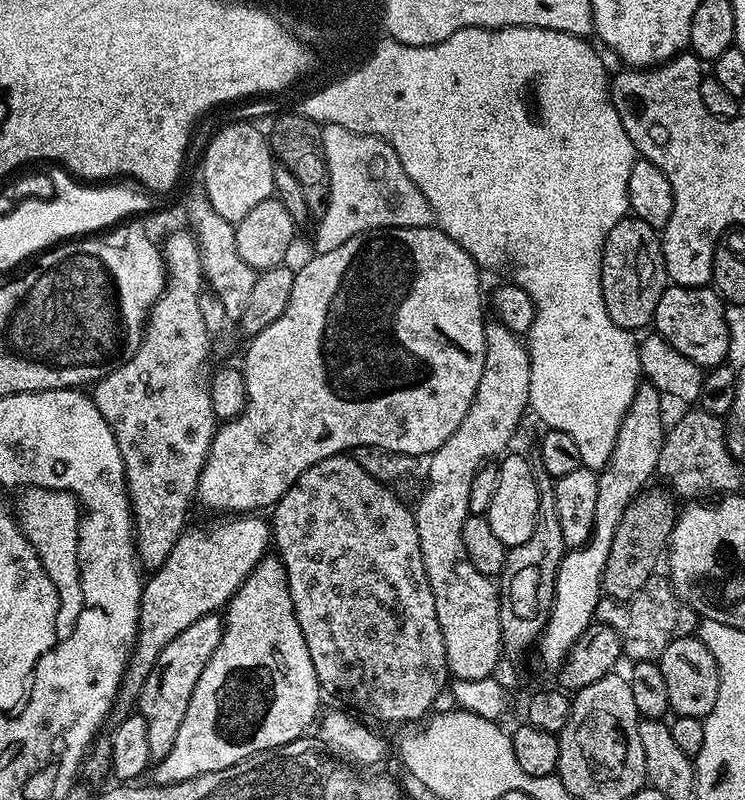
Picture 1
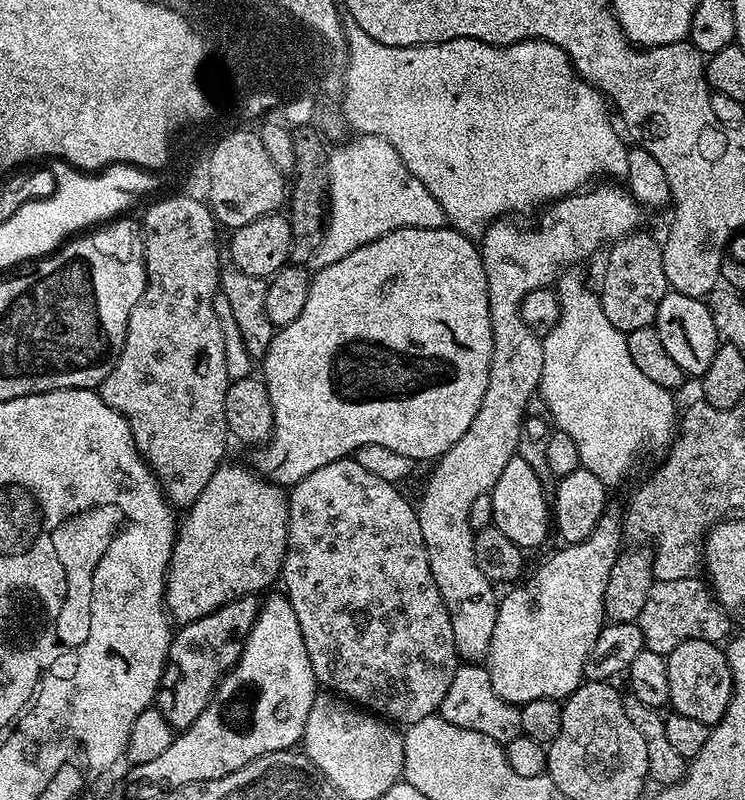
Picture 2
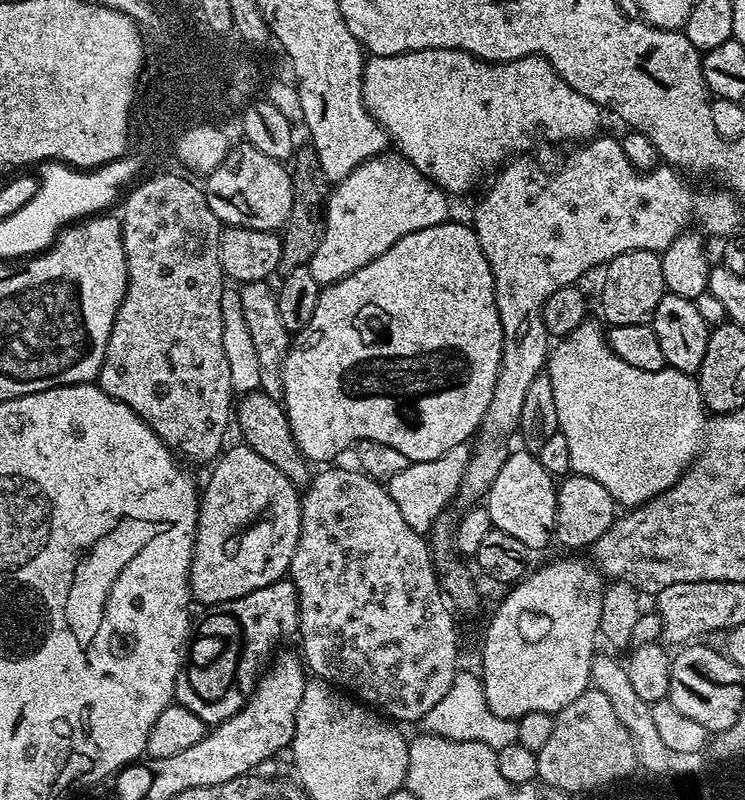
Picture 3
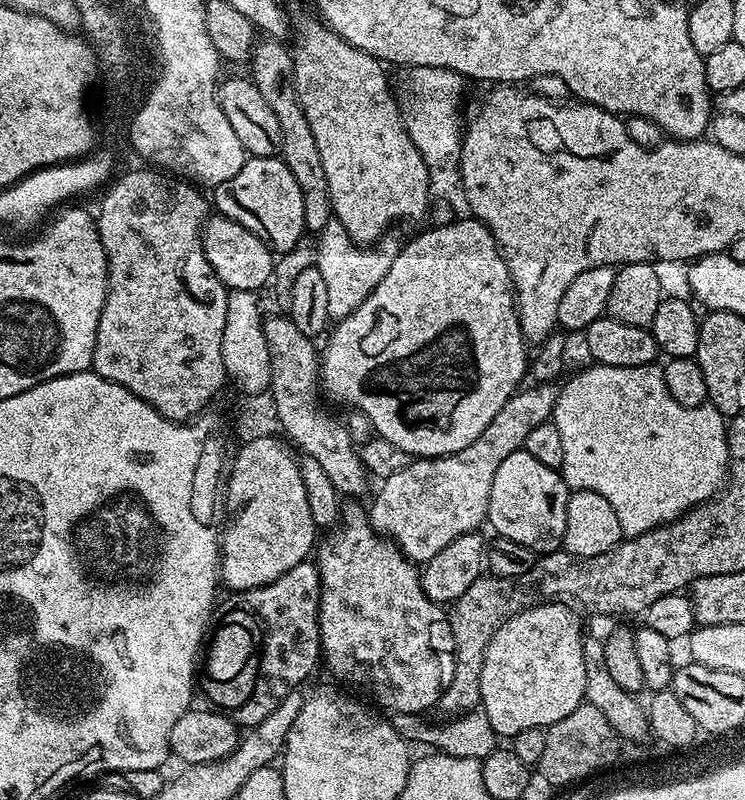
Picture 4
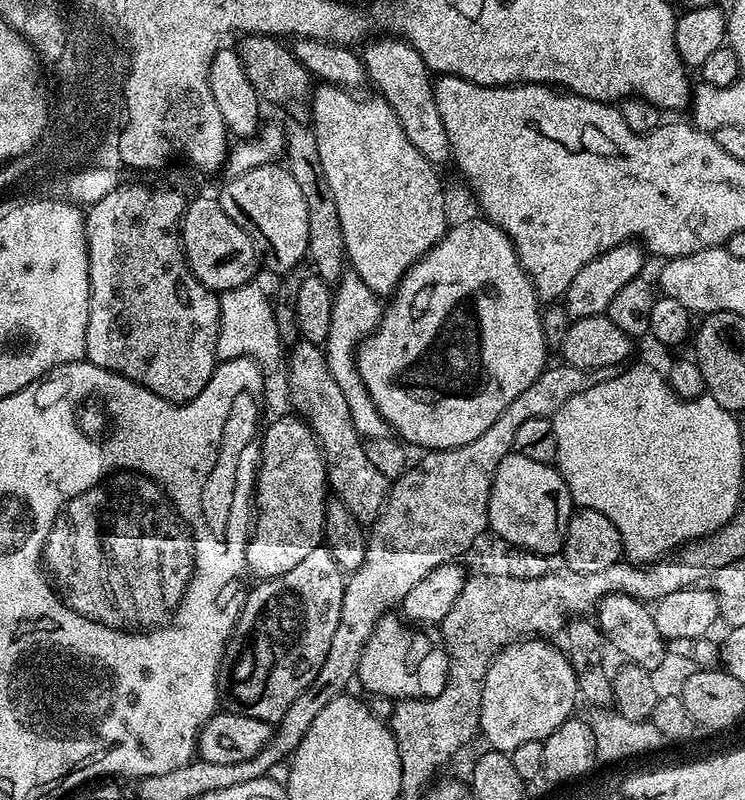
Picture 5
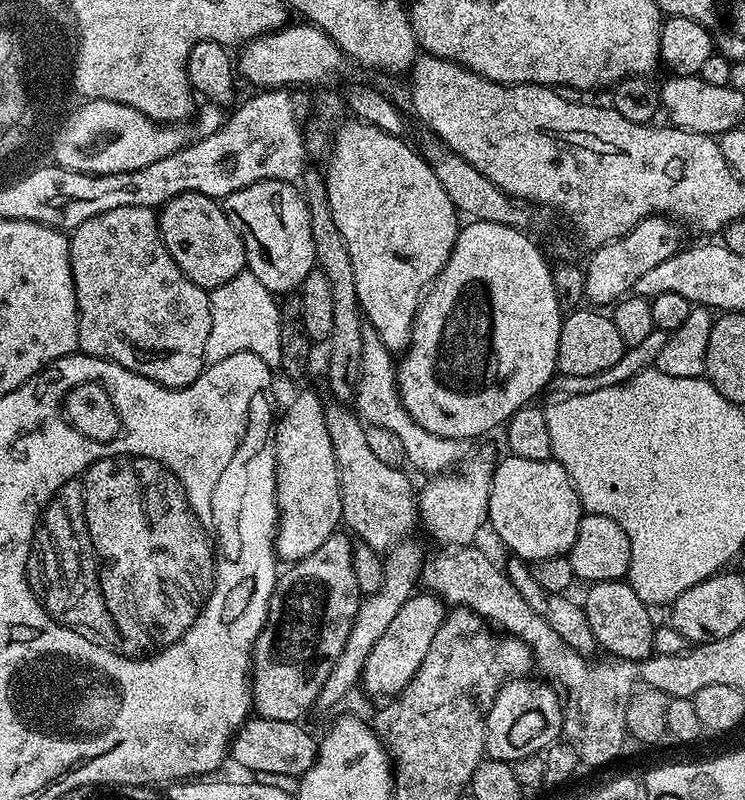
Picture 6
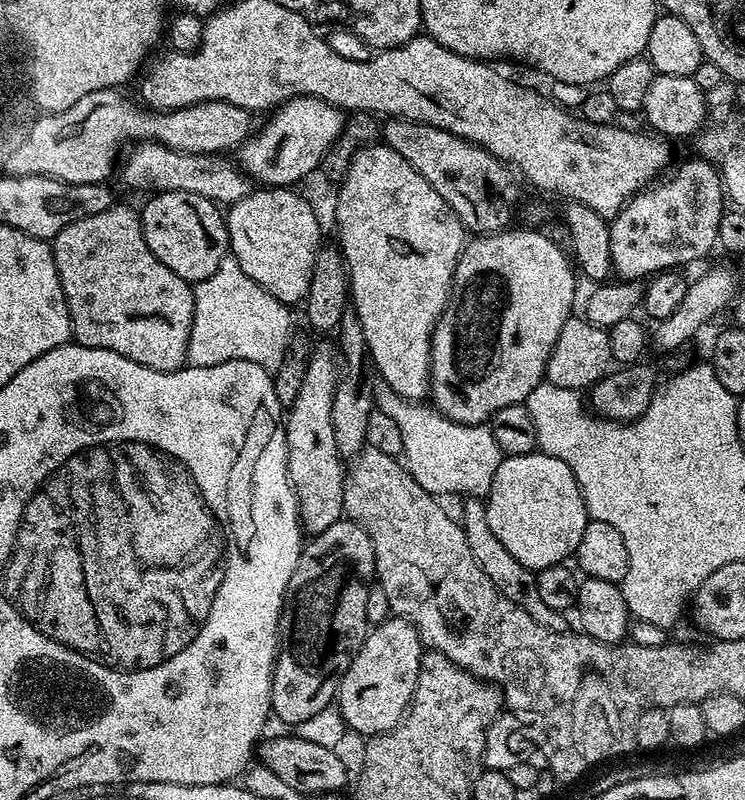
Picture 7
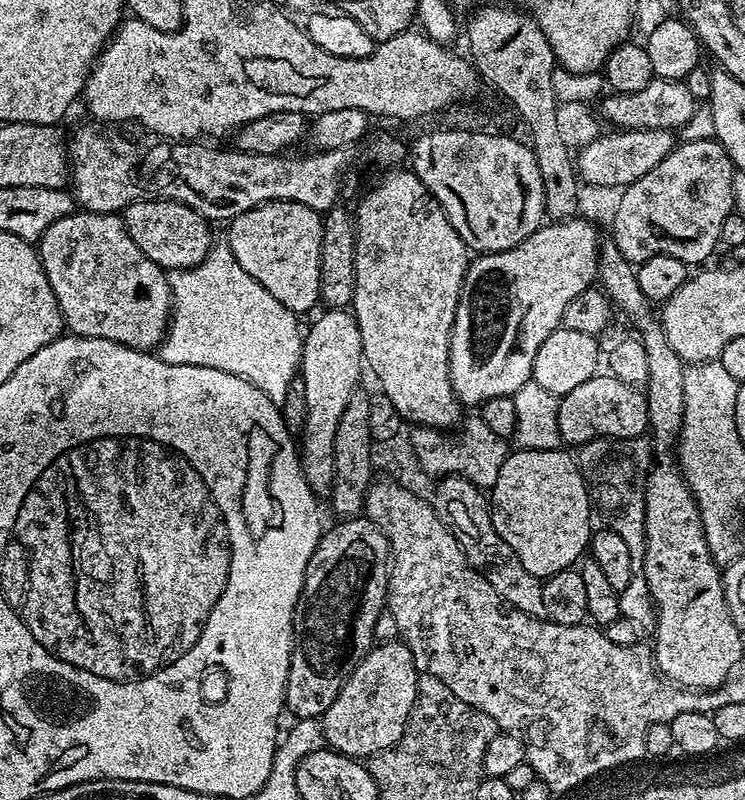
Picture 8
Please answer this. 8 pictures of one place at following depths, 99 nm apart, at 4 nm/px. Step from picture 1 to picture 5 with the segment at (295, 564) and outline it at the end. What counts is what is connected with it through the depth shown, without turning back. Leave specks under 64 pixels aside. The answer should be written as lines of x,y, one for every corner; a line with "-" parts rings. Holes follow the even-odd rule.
392,614
381,615
377,620
370,638
366,642
364,652
360,656
360,665
356,667
356,680
368,692
373,692
376,696
385,696
389,702
397,700
429,700
442,690
448,681
448,657
440,654
436,656
424,656
420,660
420,655
424,652
424,640
420,637
421,629
405,622
399,615
388,616

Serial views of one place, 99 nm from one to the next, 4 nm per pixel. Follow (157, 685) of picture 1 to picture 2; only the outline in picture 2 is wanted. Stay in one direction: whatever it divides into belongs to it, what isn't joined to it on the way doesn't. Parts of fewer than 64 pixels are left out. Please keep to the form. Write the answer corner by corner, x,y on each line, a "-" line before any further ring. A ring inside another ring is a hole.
255,595
243,596
194,622
183,625
173,635
172,645
168,651
168,662
164,666
160,689
156,691
154,701
155,708
160,711
162,718
166,718
166,722
171,728
174,730
189,728
198,718
198,714
202,714
202,710
206,710
206,706
212,701
216,685
223,680
225,672
240,661
240,655
244,649
244,639
248,637
248,632
252,629
256,614
260,611
260,605
261,601

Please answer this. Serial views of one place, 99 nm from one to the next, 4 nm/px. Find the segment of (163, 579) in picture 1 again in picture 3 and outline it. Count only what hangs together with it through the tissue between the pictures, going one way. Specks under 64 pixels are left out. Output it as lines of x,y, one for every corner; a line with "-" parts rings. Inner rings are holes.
237,442
233,448
232,445
225,447
211,468
208,485
205,488
203,485
199,493
200,509
188,590
195,603
197,600
200,604
212,604
208,606
223,606
289,575
300,537
301,493
290,482
290,478
278,470
278,466
270,466
262,454
254,454
254,450
250,450
243,442

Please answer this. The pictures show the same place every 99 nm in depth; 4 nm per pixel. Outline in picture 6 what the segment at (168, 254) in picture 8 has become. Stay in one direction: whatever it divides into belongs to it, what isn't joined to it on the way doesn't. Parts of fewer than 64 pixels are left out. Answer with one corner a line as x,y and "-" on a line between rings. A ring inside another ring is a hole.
197,192
178,194
159,209
160,237
176,265
200,288
211,290
245,271
244,243
223,207

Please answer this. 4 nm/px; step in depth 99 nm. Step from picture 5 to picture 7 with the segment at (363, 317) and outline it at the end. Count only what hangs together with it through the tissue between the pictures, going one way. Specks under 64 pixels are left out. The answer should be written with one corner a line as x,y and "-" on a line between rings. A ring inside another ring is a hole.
380,382
374,388
375,411
386,414
398,426
402,433
402,446
404,447
403,463
408,472
432,496
445,498
455,492
461,492
464,498
484,498
490,490
490,482
494,482
494,474
498,474
498,466
502,459
502,453
498,442
494,442
494,434
487,423
483,424
459,424
453,420
447,420
435,407
424,402
413,402
394,394
390,386

